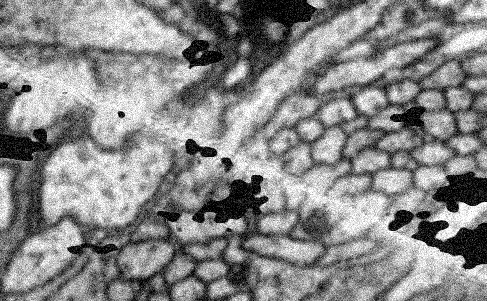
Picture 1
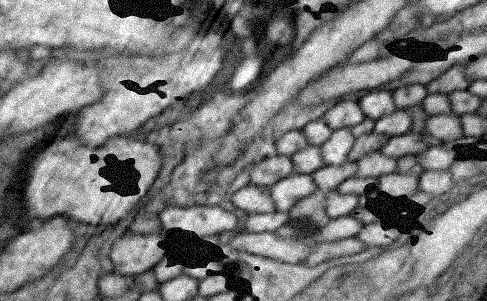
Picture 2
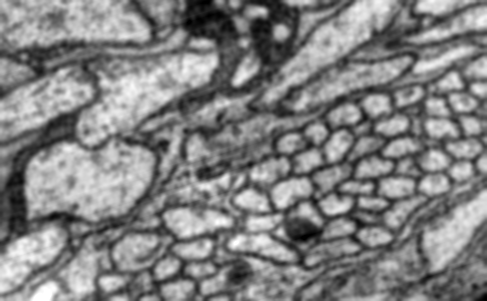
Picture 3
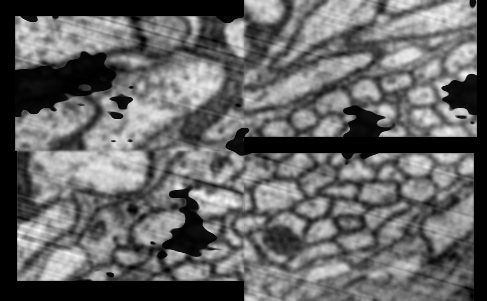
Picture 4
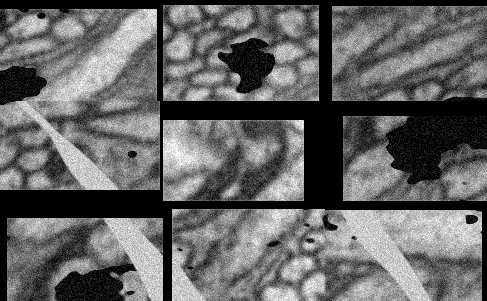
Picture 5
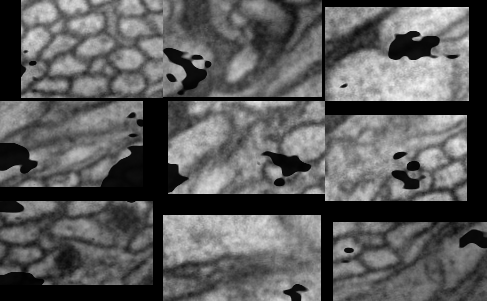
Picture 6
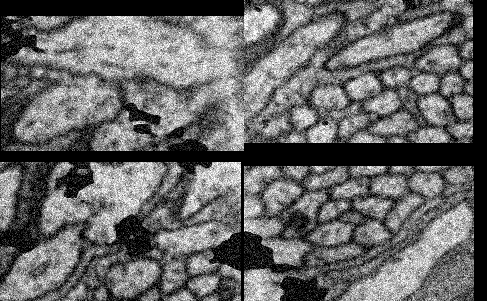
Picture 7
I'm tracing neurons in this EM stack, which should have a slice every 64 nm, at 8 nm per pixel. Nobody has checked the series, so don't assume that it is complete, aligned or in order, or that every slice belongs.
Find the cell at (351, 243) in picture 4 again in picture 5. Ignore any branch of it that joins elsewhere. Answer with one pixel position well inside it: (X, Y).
(70, 27)

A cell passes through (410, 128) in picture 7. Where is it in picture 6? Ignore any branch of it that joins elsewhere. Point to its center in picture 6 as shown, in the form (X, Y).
(93, 46)

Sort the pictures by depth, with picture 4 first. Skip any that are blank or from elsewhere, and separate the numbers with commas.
4, 6, 3, 2, 1, 5, 7

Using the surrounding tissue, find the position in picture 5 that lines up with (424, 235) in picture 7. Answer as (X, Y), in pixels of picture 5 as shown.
(120, 29)

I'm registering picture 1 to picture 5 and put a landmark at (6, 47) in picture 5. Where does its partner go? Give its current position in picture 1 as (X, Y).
(332, 249)

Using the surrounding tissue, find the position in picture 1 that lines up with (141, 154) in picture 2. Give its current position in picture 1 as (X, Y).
(149, 155)

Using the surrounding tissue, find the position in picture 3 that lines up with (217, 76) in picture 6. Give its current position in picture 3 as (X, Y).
(220, 80)

